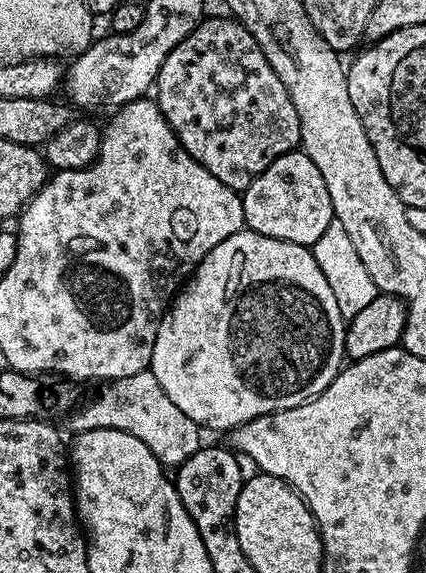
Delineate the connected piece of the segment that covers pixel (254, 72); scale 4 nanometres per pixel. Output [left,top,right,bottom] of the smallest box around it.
[152,17,302,193]

